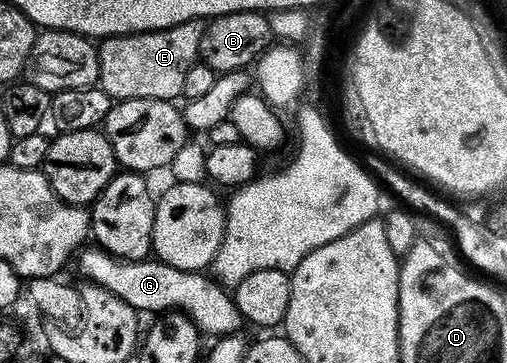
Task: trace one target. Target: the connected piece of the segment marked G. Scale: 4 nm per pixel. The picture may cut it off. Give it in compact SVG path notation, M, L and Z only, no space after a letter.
M97 246L79 251L76 264L77 260L78 268L87 281L102 285L112 294L118 295L139 314L161 314L171 310L182 312L197 326L199 333L211 332L211 337L214 338L233 336L241 329L238 327L243 327L244 321L240 310L234 304L233 295L211 279L205 271L176 269L157 258L122 260Z

